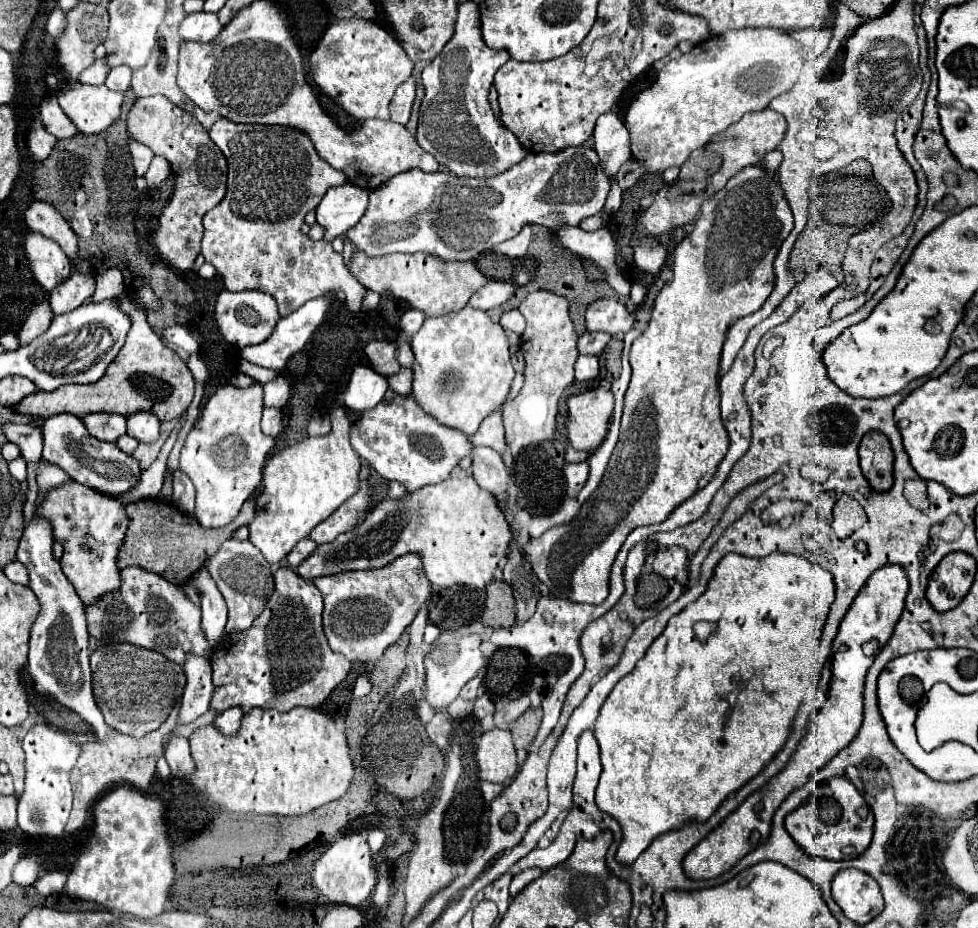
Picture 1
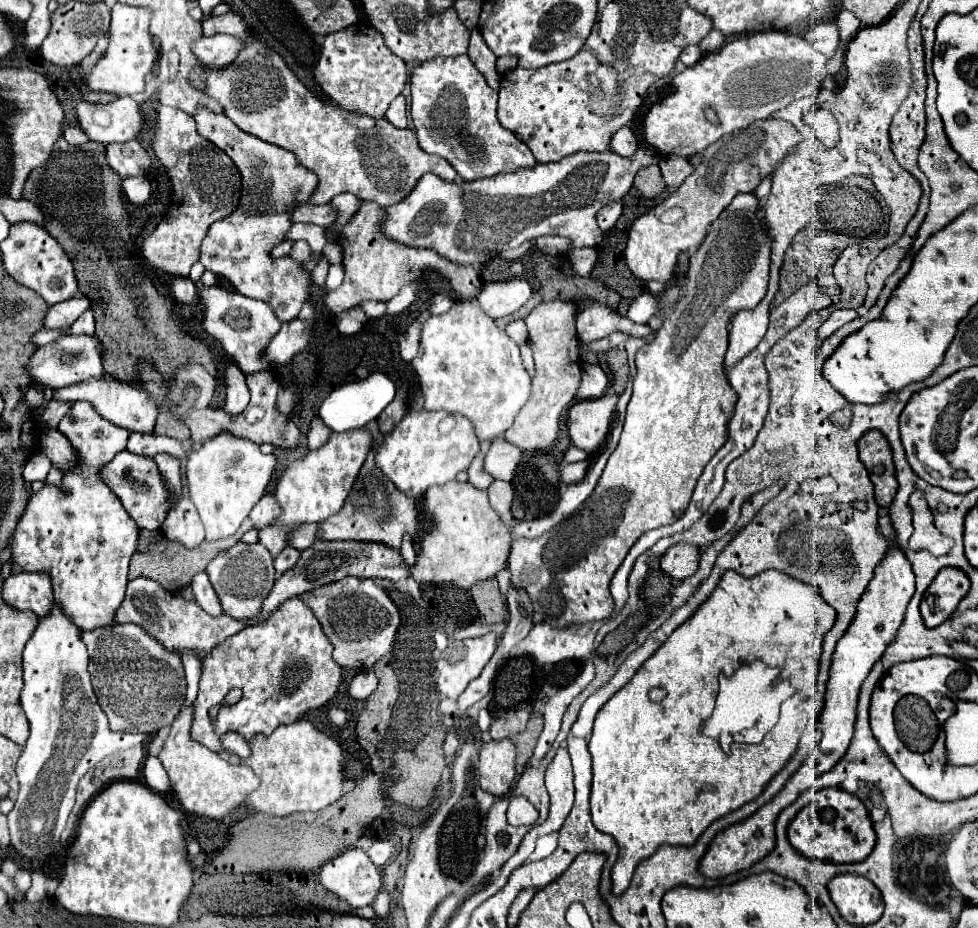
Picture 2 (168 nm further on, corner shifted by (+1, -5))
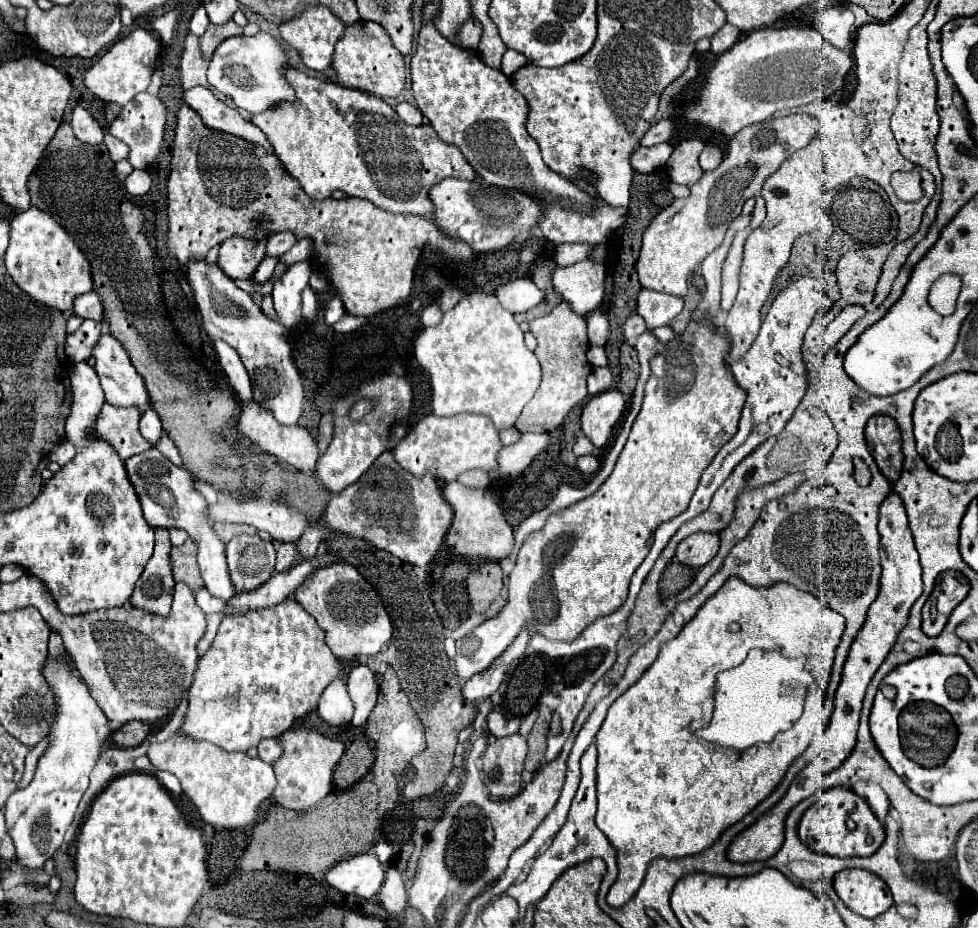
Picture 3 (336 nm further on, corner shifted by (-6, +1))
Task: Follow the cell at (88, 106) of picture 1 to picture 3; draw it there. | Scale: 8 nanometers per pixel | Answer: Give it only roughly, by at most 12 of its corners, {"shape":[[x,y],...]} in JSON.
{"shape":[[142,92],[108,132],[146,170],[160,154],[166,108]]}

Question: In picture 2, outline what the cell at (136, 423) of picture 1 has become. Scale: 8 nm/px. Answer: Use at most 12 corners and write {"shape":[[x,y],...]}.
{"shape":[[111,376],[55,392],[89,400],[129,432],[153,432],[157,404]]}

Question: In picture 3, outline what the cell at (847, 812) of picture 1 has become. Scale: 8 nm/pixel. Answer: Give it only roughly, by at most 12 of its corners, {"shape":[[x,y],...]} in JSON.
{"shape":[[846,788],[820,792],[798,826],[828,856],[872,856],[884,826]]}

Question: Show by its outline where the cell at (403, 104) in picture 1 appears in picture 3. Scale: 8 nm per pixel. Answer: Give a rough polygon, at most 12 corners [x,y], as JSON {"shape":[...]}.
{"shape":[[408,102],[398,104],[396,112],[406,124],[424,122],[422,112]]}

